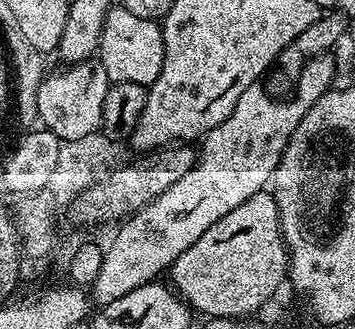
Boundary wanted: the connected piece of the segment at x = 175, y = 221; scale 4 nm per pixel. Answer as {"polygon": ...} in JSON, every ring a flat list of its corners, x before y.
{"polygon":[[332,56,311,57,304,64,290,101,276,101,261,83,247,87,239,95,235,111,219,127,205,134,191,171,179,183,167,187,151,204,120,222,121,230,114,235,113,242,104,246,103,267,91,286,92,300,98,306,123,299,127,291,158,280,207,227,219,223,223,215,235,211,239,203,247,203,251,195,262,192,272,182,289,136,299,127,301,117,335,85,337,71]]}

